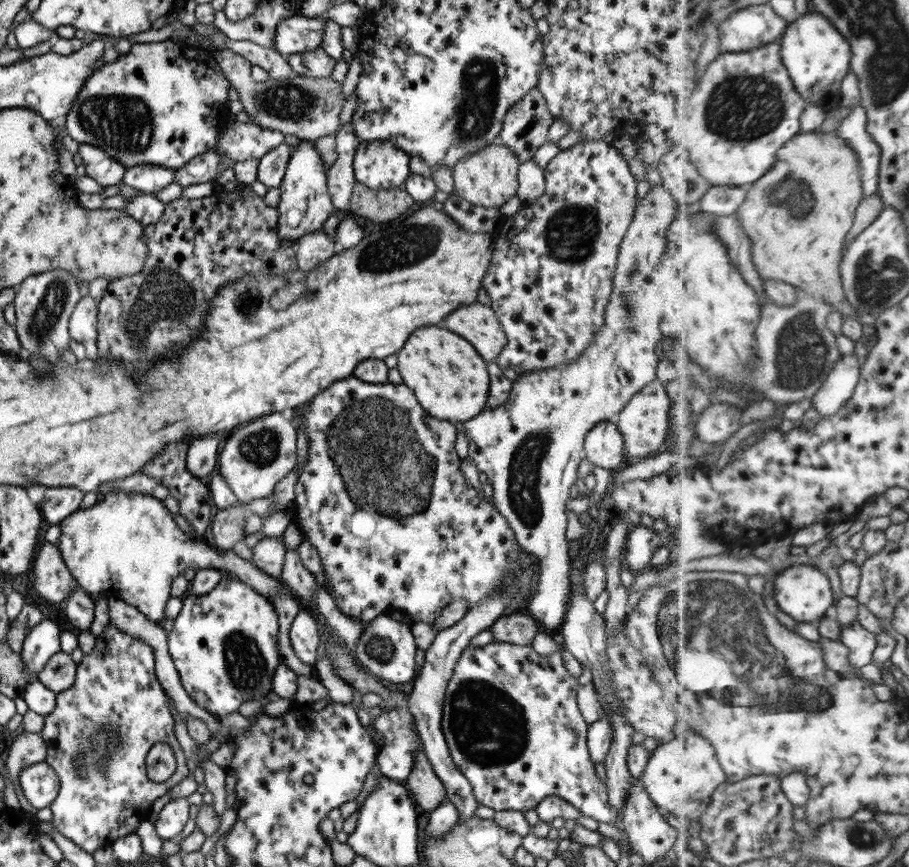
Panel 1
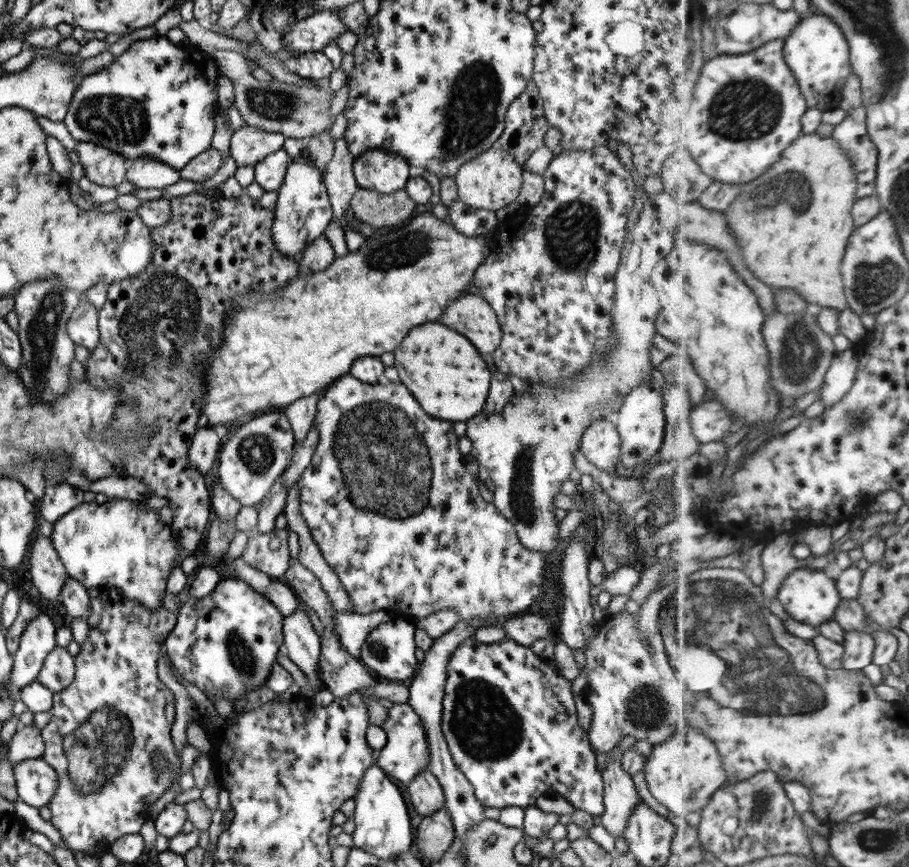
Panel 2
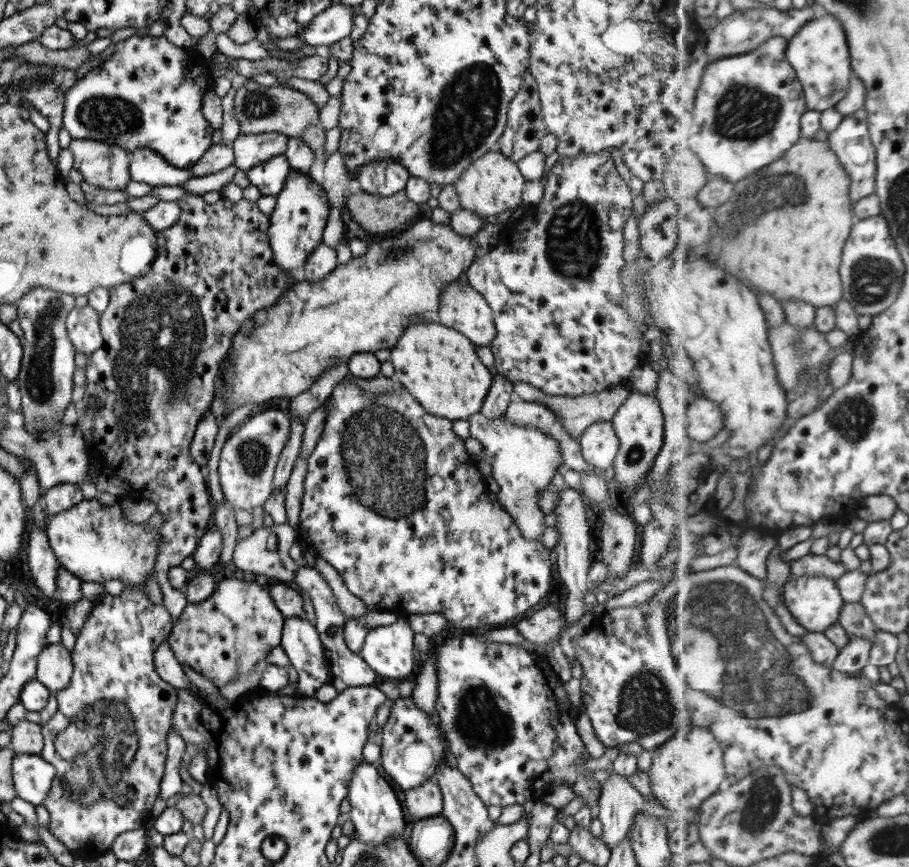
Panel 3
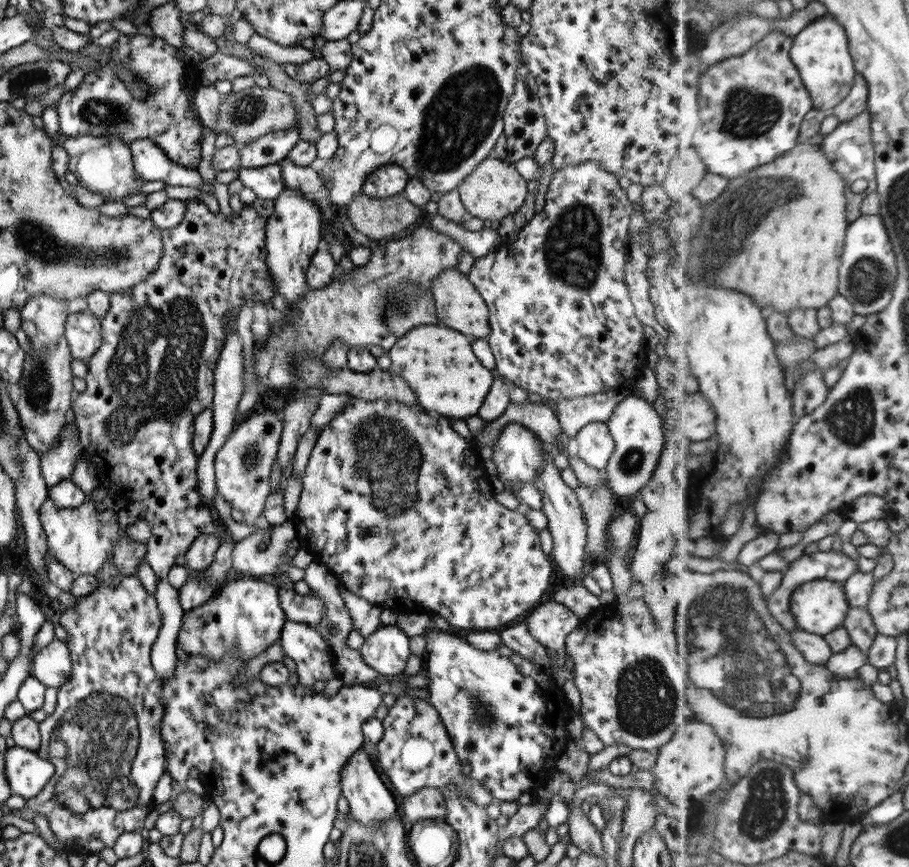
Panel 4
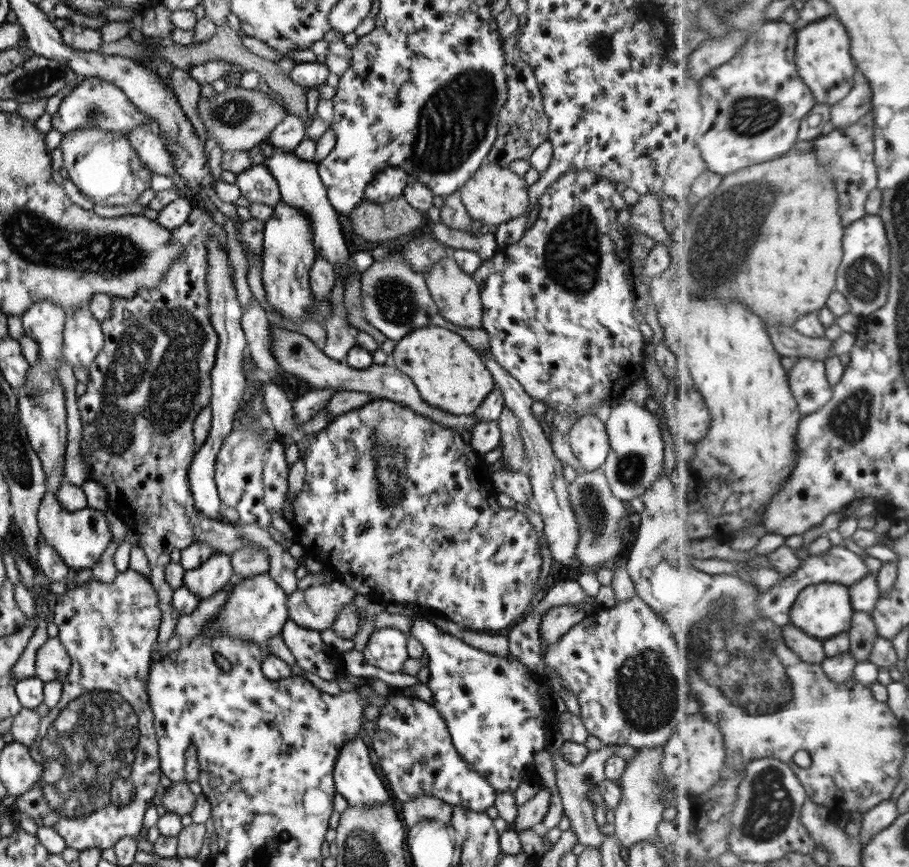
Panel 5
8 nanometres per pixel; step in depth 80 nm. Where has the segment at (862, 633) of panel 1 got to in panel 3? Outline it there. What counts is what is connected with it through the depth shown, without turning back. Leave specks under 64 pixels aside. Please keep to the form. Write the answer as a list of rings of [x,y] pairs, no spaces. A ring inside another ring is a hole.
[[[851,635],[849,644],[841,650],[831,667],[850,676],[860,674],[870,664],[872,648],[873,640]]]

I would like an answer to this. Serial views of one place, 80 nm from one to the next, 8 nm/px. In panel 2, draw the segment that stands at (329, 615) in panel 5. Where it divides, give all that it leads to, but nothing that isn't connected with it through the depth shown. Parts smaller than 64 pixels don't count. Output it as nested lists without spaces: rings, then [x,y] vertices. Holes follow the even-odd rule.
[[[240,557],[235,559],[232,564],[233,572],[236,574],[235,578],[244,580],[243,582],[254,592],[266,596],[283,617],[293,614],[295,610],[301,608],[294,592],[280,579],[275,580],[260,570],[247,566]]]

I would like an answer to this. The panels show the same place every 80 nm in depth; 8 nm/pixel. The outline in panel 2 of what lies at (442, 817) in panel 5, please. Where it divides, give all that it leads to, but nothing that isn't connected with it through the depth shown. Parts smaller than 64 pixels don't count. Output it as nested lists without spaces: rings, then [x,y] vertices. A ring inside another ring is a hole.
[[[424,768],[411,782],[408,782],[407,798],[417,815],[427,817],[442,808],[443,792],[437,779]]]

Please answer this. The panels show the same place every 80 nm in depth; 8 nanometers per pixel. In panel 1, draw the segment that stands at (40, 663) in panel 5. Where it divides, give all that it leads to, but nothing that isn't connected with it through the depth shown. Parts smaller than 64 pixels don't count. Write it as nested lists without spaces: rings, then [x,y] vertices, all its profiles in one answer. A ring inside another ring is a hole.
[[[60,650],[49,657],[43,668],[36,674],[35,680],[57,694],[73,684],[75,671],[75,662]]]

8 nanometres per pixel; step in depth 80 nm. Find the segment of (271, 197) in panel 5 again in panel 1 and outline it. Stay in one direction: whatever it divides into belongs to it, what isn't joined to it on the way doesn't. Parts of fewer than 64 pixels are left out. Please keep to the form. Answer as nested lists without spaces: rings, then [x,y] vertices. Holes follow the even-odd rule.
[[[282,142],[279,146],[264,154],[258,159],[256,180],[264,184],[268,189],[278,188],[290,153],[290,148]]]

